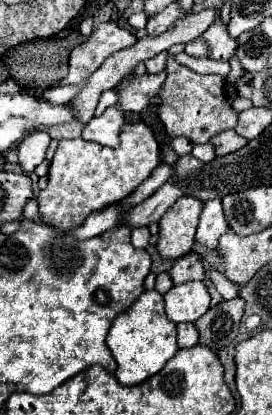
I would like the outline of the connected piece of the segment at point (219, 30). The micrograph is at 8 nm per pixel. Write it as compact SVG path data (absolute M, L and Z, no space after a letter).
M216 21L214 25L210 25L210 29L202 35L202 39L208 41L212 59L230 61L230 57L234 55L234 39L228 35L226 27L222 25L222 21Z

